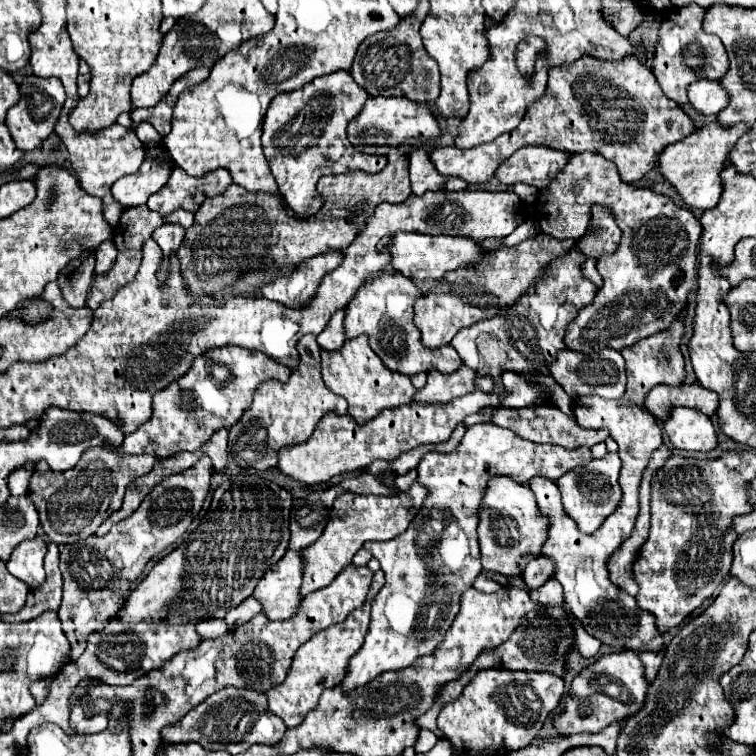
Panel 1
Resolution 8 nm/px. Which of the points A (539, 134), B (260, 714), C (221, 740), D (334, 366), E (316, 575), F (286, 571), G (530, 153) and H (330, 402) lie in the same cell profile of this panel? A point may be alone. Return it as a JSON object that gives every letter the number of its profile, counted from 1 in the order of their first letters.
{"A":1,"B":2,"C":2,"D":3,"E":4,"F":5,"G":6,"H":7}

